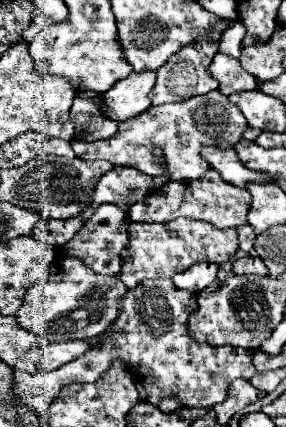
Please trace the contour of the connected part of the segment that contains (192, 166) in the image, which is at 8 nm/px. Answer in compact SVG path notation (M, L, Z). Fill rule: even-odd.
M210 91L206 95L190 97L180 103L166 103L160 107L150 107L146 113L126 119L120 123L116 137L104 141L72 141L72 149L80 159L106 159L112 165L126 165L136 167L146 175L158 177L168 175L170 181L190 181L200 179L210 169L208 161L200 157L202 147L220 147L230 149L240 139L242 133L248 129L244 115L226 95L220 91ZM156 149L164 159L164 165L156 163Z

